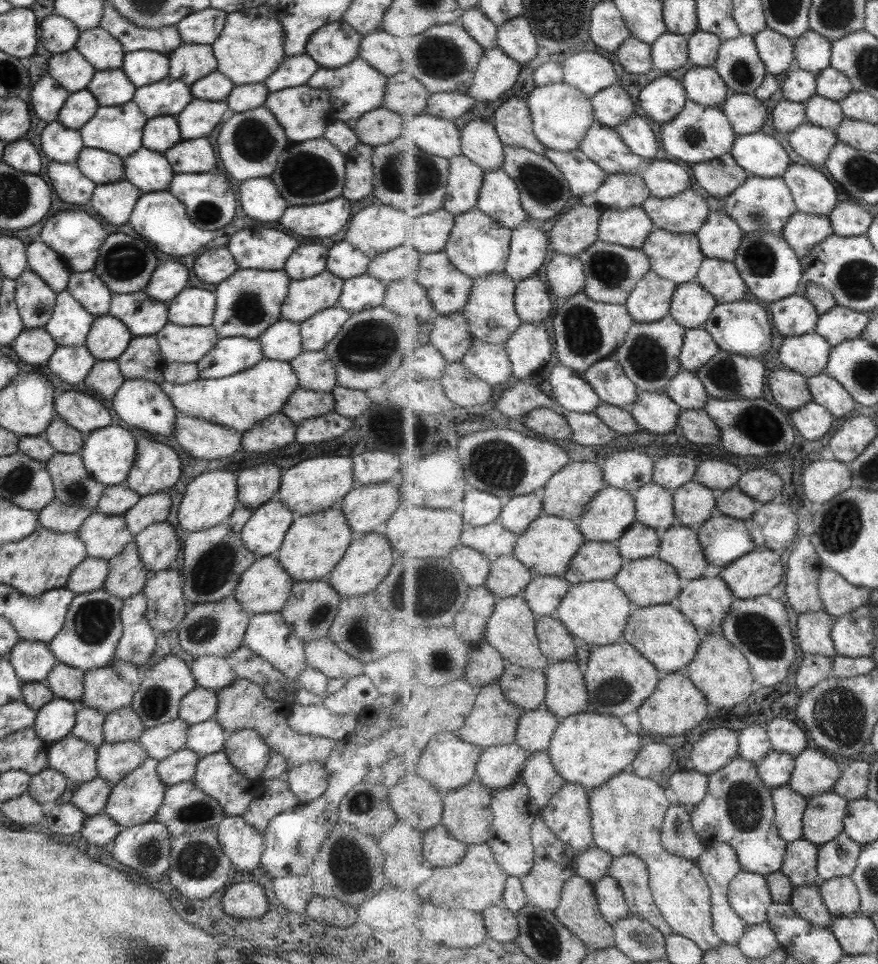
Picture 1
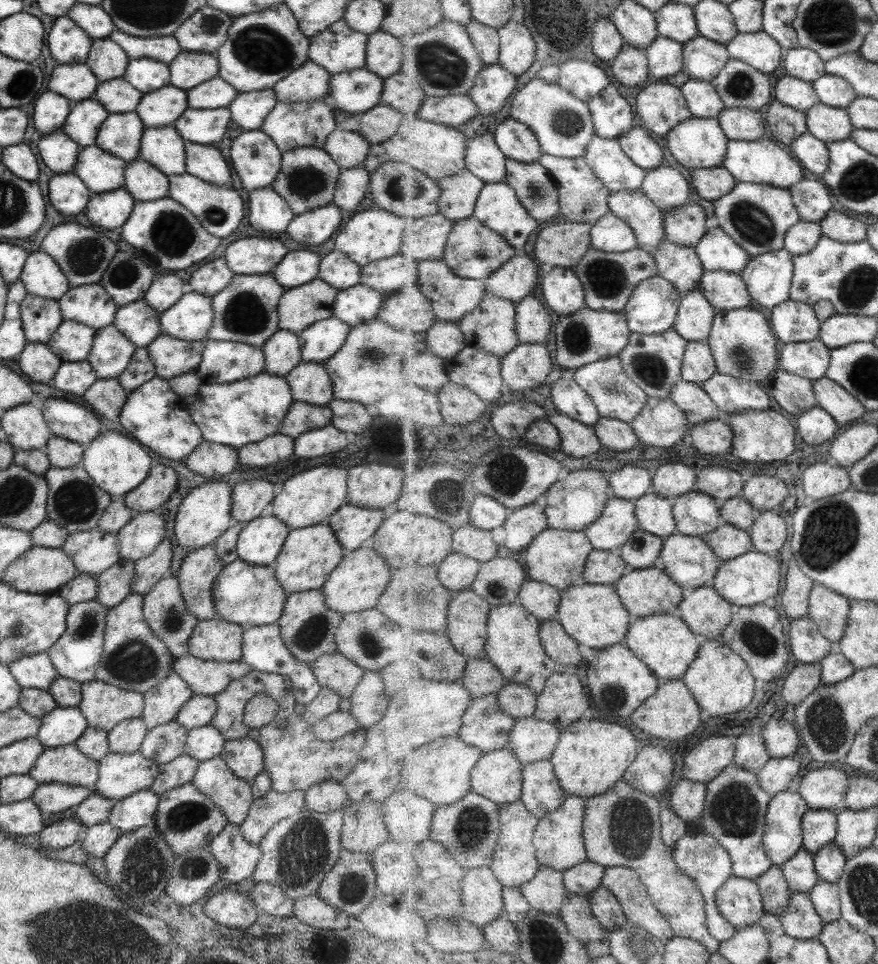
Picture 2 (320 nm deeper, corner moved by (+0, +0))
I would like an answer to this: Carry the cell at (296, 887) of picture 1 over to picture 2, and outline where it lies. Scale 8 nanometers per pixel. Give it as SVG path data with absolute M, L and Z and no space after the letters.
M257 883L247 896L254 902L257 910L273 916L291 916L294 899L285 896L280 888L271 884Z

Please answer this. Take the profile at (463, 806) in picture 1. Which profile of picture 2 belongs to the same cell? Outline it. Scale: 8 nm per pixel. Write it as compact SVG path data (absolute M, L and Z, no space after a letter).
M471 790L466 798L451 805L441 805L435 812L430 839L443 843L457 862L466 870L487 866L494 861L502 833L500 806Z

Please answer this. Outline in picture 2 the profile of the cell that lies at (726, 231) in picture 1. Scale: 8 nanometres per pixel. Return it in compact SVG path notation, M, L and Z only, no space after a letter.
M719 226L708 229L695 250L707 271L723 270L741 274L752 258L746 249L739 246L739 243Z

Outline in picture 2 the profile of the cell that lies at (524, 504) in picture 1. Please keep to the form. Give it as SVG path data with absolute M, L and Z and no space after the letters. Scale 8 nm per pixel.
M533 503L522 509L514 509L510 511L504 524L506 531L504 546L511 551L524 554L535 537L548 528L550 528L550 523L544 507Z

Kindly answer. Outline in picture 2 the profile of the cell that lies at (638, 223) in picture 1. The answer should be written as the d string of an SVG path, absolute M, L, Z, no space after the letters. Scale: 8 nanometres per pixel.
M612 212L592 225L591 238L593 249L607 252L624 253L638 247L634 227Z

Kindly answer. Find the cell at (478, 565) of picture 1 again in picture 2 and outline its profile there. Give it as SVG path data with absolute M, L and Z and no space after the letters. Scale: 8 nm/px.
M453 551L438 565L438 577L449 590L465 591L475 582L481 567L479 561Z

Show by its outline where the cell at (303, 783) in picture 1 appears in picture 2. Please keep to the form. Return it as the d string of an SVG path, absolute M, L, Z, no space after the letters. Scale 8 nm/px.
M317 782L304 791L304 807L315 813L339 811L351 802L347 795L340 783Z

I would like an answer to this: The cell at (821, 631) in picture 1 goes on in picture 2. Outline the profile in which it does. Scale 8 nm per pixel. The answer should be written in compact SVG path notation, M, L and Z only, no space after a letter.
M809 616L792 620L788 633L792 656L798 664L819 663L833 648L833 641L821 633L821 629Z

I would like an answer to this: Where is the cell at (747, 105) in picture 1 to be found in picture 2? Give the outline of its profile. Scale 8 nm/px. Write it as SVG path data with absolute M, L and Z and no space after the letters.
M726 108L718 119L730 140L757 141L767 132L763 116L751 108Z

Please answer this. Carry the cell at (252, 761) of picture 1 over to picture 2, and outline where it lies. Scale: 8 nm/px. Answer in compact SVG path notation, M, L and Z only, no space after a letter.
M250 739L225 741L219 758L235 777L243 781L252 782L264 770L263 752Z

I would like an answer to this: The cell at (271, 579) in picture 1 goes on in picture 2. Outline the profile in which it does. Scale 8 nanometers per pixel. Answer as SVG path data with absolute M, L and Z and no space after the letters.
M237 559L223 565L215 576L211 598L217 618L243 627L253 627L275 624L281 616L286 594L274 577L272 567L255 566Z

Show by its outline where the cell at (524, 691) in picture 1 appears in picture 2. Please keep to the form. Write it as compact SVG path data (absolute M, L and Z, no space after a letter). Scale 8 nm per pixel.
M507 682L498 692L498 701L501 709L516 719L535 717L538 709L538 694L518 682Z

